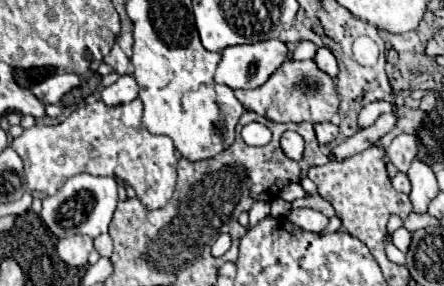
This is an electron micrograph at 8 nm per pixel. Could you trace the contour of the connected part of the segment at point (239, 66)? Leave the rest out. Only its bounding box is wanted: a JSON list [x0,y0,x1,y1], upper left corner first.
[215,38,287,90]

